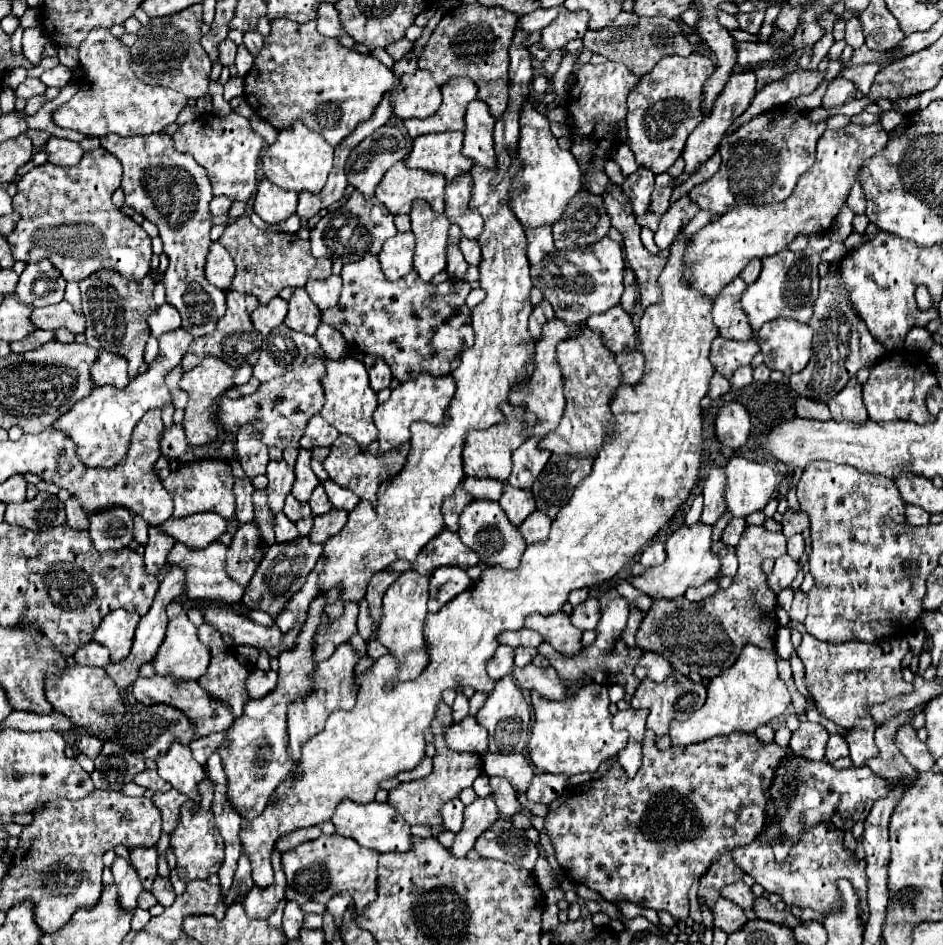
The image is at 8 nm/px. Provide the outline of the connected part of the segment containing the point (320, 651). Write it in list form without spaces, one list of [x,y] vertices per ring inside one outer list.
[[[347,602],[345,612],[333,624],[327,622],[325,613],[321,616],[319,632],[313,638],[313,662],[321,662],[330,658],[339,644],[347,642],[357,632],[359,604]]]

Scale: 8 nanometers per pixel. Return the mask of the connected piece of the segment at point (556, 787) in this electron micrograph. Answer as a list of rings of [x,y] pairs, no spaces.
[[[535,774],[529,788],[527,788],[527,796],[533,802],[543,802],[543,804],[551,804],[567,786],[569,778],[563,774]]]

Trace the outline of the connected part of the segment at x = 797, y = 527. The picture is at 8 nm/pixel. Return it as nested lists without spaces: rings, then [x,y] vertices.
[[[785,512],[783,514],[783,534],[785,538],[791,538],[793,534],[799,534],[803,532],[807,526],[809,526],[809,518],[805,512]]]

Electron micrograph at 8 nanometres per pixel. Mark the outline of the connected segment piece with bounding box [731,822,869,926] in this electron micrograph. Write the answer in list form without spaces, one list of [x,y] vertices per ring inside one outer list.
[[[817,824],[817,826],[805,826],[803,836],[799,838],[799,844],[793,846],[783,862],[777,862],[773,856],[771,846],[781,840],[781,828],[779,826],[767,826],[767,832],[761,838],[755,838],[755,842],[747,846],[737,846],[731,850],[733,862],[737,868],[741,868],[745,874],[753,876],[753,880],[763,886],[767,894],[779,894],[787,906],[797,908],[811,908],[823,916],[837,912],[841,906],[837,880],[847,878],[855,892],[859,894],[859,912],[861,912],[861,924],[867,924],[869,918],[869,906],[867,906],[867,874],[865,874],[865,860],[859,860],[853,850],[847,850],[843,846],[843,830],[835,828],[833,824]]]

